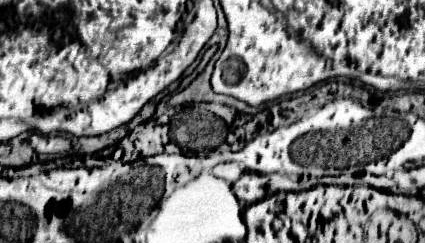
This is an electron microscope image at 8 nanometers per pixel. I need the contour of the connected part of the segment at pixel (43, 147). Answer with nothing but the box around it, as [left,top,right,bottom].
[30,135,70,153]

